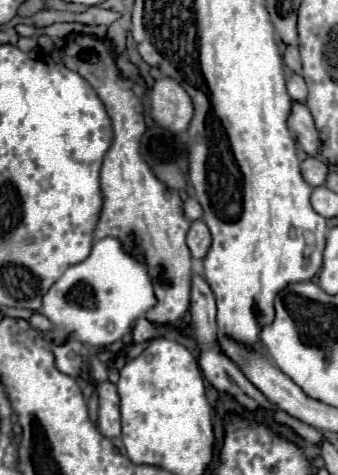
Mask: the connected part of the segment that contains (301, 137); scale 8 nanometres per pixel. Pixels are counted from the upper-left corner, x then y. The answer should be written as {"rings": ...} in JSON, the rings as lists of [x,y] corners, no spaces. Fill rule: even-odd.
{"rings":[[[292,101],[292,111],[288,115],[288,129],[292,131],[294,139],[308,155],[318,155],[318,147],[320,147],[318,131],[314,127],[312,113],[308,111],[308,107],[304,103]]]}

